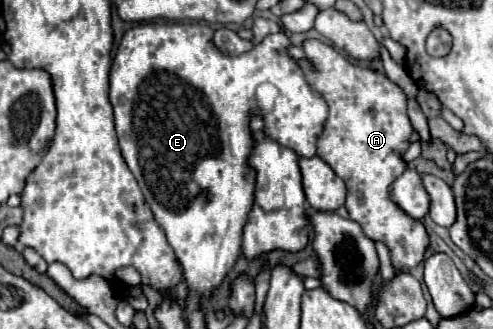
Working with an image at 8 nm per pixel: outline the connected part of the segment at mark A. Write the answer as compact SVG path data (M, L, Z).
M316 39L304 41L304 53L308 61L298 61L308 83L324 95L330 113L324 125L324 133L318 139L318 157L324 159L332 171L346 183L346 209L350 213L350 219L356 221L364 235L372 241L382 241L388 245L390 255L392 255L392 265L394 269L410 269L416 267L418 263L424 261L424 251L428 247L428 233L420 221L408 219L400 207L396 207L388 199L388 187L392 185L392 179L396 175L402 175L406 169L406 163L402 161L402 153L408 149L408 139L412 135L412 125L406 115L406 95L398 85L394 85L384 73L376 73L366 67L352 65L344 55L340 55L336 49L330 45L324 45Z

